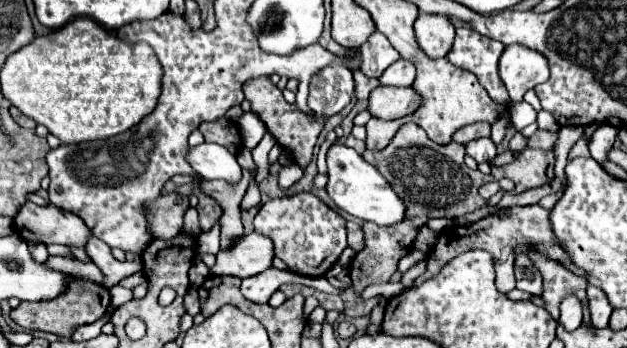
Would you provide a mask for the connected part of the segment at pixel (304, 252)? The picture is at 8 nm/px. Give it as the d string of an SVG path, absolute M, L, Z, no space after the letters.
M297 193L267 201L255 217L255 231L273 239L275 255L285 261L291 271L307 277L321 277L337 263L339 255L347 247L345 223L347 221L317 195Z

